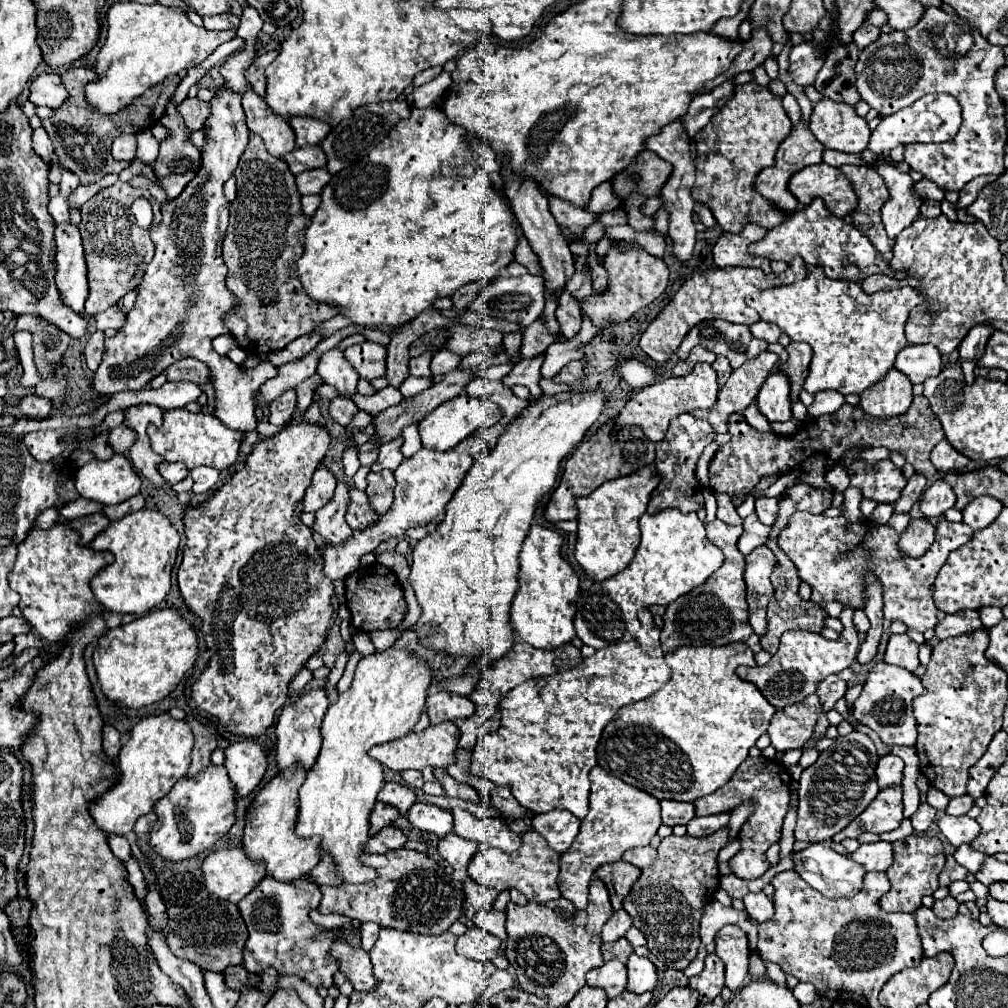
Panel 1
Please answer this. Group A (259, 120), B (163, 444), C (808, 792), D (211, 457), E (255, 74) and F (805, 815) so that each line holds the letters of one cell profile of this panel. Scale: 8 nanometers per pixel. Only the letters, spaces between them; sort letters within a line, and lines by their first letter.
A
B D
C F
E

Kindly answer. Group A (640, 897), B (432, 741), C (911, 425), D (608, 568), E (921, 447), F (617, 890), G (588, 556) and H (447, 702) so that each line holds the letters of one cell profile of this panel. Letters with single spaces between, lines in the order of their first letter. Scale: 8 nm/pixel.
A
B
C E
D G
F
H

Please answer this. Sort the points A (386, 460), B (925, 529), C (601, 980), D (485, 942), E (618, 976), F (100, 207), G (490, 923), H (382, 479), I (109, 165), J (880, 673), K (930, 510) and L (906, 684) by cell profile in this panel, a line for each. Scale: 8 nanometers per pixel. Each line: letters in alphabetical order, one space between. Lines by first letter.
A
B
C E
D
F
G
H
I
J L
K

